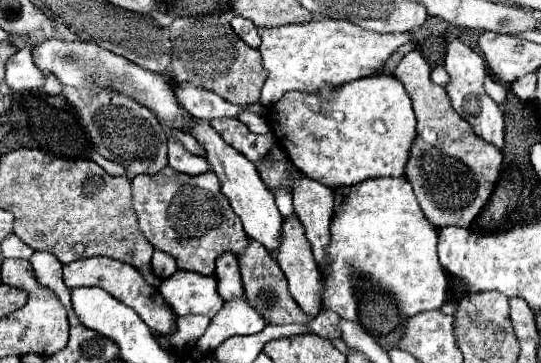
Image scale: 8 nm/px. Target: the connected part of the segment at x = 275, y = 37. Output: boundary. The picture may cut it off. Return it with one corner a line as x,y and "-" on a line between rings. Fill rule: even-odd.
313,19
297,25
283,25
263,29
261,33
261,57
263,67
269,73
261,103
271,107
289,91
321,93
323,87
343,87
355,79
383,73
385,61
391,53
409,41
409,33
373,33
365,31
349,21
335,19

